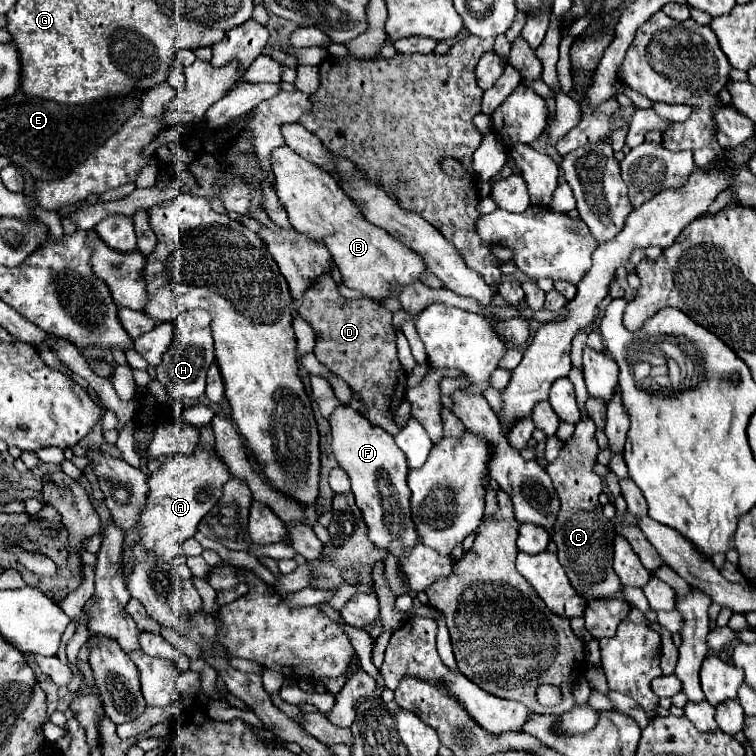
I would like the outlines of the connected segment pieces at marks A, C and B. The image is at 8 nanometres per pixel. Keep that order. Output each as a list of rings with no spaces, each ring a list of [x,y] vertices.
[[[195,448],[191,456],[175,454],[161,466],[157,474],[151,474],[147,478],[149,492],[147,492],[147,502],[139,516],[139,524],[125,534],[125,542],[123,542],[121,570],[123,570],[125,582],[133,568],[133,546],[139,544],[157,560],[169,564],[173,558],[181,554],[183,542],[195,536],[197,524],[221,498],[221,488],[229,478],[231,474],[227,466],[217,456],[213,456],[211,452],[203,448]]]
[[[581,420],[575,424],[573,436],[559,450],[559,456],[545,466],[561,500],[557,528],[553,534],[553,542],[559,548],[557,556],[571,584],[577,588],[577,592],[581,592],[589,600],[611,596],[621,588],[621,582],[613,572],[615,526],[611,520],[603,516],[603,508],[597,502],[597,496],[603,490],[601,478],[593,470],[597,454],[599,446],[595,440],[595,424],[591,420]]]
[[[289,146],[271,152],[271,172],[275,176],[275,192],[289,214],[291,226],[309,238],[325,242],[345,286],[363,292],[367,298],[381,300],[389,298],[393,286],[399,288],[401,284],[417,282],[419,274],[427,270],[423,260],[405,244],[389,236],[383,228],[369,224],[329,172],[305,160]]]

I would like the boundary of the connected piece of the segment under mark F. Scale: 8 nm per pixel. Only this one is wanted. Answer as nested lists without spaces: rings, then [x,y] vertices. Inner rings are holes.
[[[337,406],[331,414],[331,450],[339,464],[349,474],[351,490],[355,494],[357,506],[363,512],[365,524],[369,528],[369,538],[379,548],[389,548],[393,556],[401,556],[409,550],[417,540],[417,532],[413,528],[409,498],[411,492],[407,488],[407,458],[403,450],[393,442],[393,436],[387,434],[381,426],[371,424],[361,412],[351,406]]]

